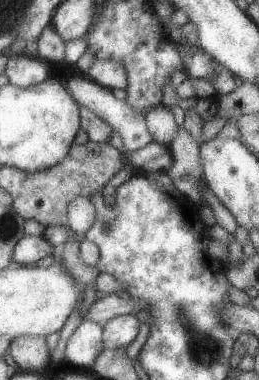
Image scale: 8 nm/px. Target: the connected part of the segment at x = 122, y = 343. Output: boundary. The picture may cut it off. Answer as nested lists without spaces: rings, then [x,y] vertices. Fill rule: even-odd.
[[[119,315],[103,326],[103,345],[107,349],[127,349],[139,335],[141,321],[135,315]]]

